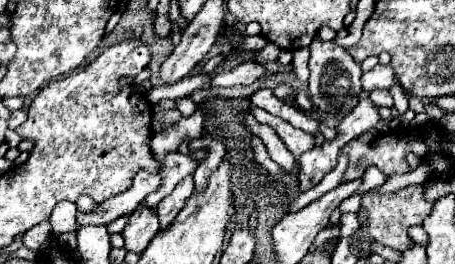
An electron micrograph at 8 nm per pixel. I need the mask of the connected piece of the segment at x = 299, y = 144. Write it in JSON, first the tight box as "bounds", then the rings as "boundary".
{"bounds":[250,106,314,160],"boundary":[[[250,106],[250,112],[254,114],[254,118],[260,122],[260,124],[268,124],[276,130],[276,134],[280,136],[280,140],[286,144],[286,148],[294,154],[294,158],[298,160],[300,152],[308,150],[310,146],[314,146],[314,136],[304,132],[304,130],[298,130],[294,126],[290,126],[288,122],[284,122],[282,118],[276,118],[272,114],[268,114],[266,110],[262,108],[256,108],[256,106]]]}

